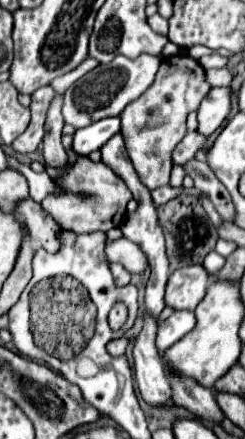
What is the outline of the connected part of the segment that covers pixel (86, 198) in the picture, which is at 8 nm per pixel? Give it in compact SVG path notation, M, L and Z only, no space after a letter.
M88 157L63 169L56 181L66 189L62 197L48 197L41 202L42 209L62 227L74 233L92 233L108 231L120 227L126 213L126 203L132 199L132 193L120 177L116 177L104 163L92 163Z

